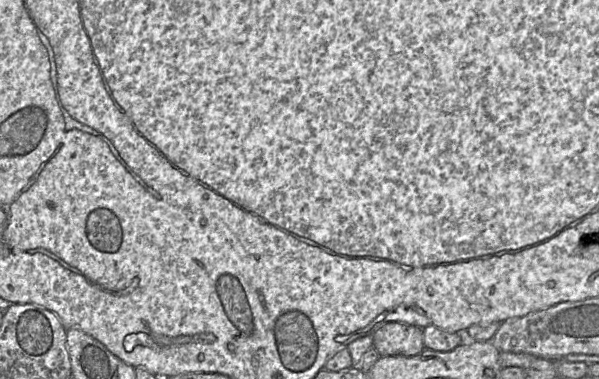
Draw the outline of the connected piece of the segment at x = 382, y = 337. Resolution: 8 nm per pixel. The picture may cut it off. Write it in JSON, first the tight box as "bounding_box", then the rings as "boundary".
{"bounding_box":[373,322,424,356],"boundary":[[[387,322],[373,334],[373,348],[380,356],[414,356],[424,350],[423,329],[401,322]]]}

